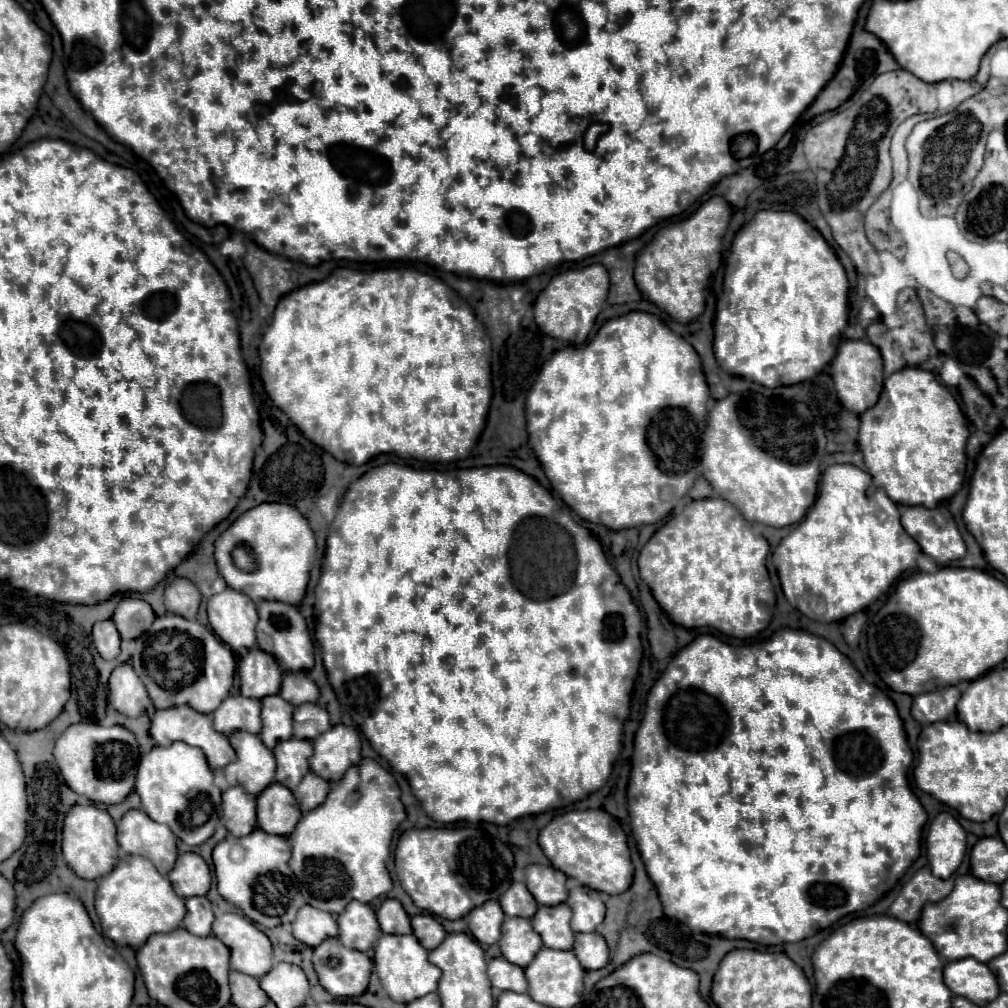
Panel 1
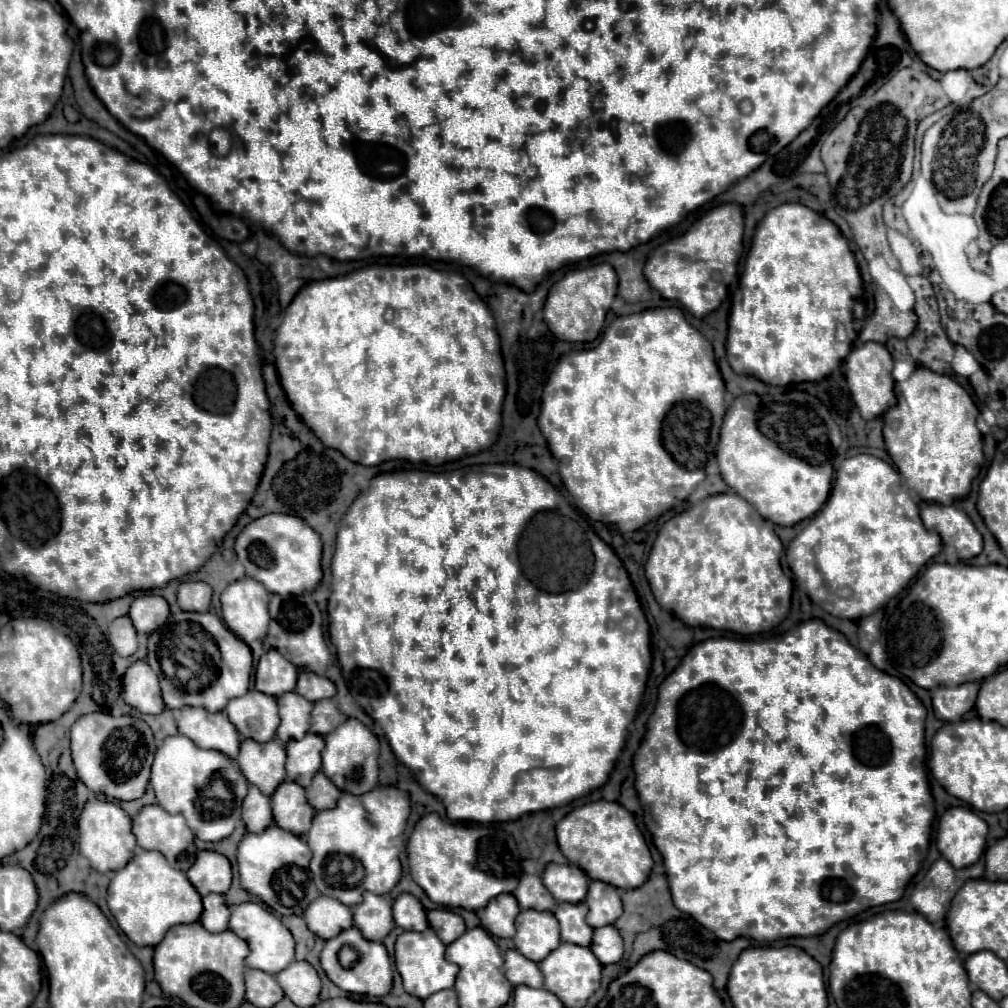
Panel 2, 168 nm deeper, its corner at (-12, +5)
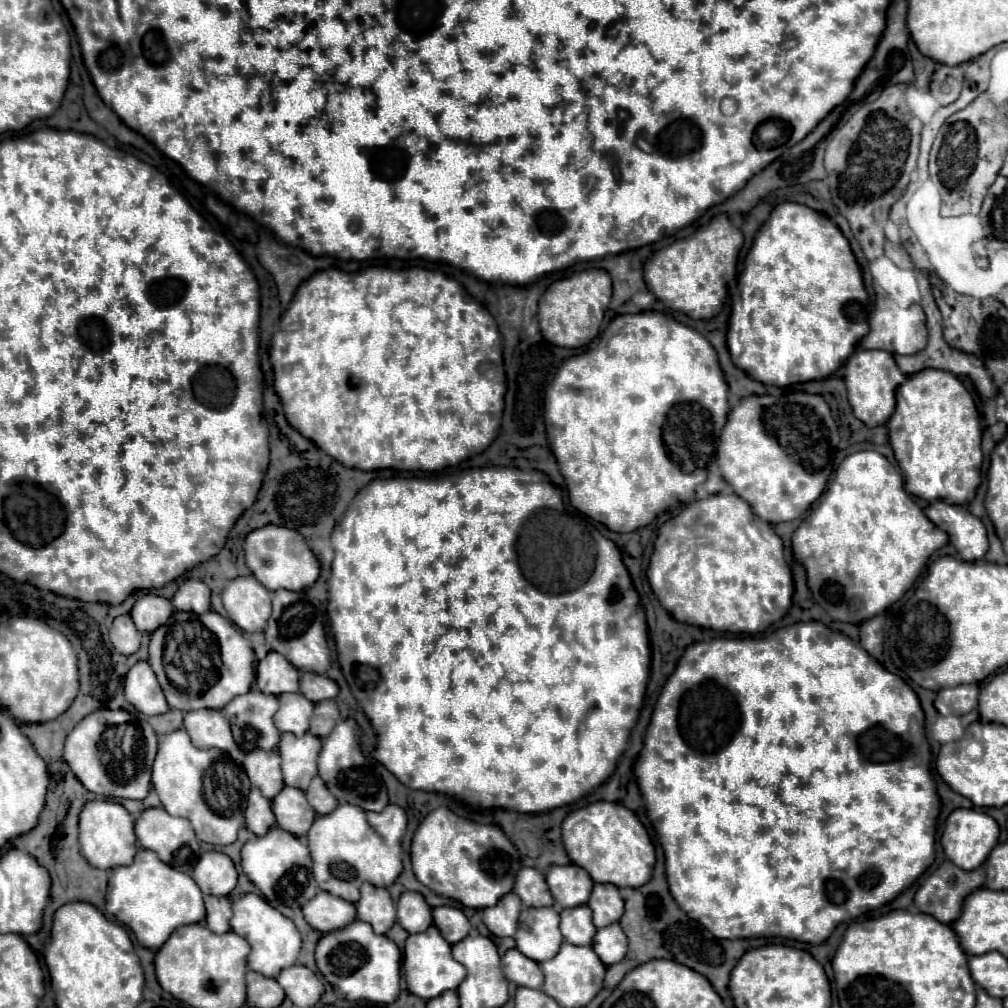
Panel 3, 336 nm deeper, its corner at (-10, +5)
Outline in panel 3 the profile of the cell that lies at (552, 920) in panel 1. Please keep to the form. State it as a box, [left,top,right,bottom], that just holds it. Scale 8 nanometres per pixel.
[560,905,596,945]

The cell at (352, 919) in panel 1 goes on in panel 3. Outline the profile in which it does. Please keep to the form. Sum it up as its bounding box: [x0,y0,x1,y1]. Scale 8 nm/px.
[356,885,396,933]

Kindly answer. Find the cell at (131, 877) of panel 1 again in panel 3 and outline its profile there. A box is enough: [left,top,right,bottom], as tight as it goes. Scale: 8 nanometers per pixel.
[106,849,206,949]

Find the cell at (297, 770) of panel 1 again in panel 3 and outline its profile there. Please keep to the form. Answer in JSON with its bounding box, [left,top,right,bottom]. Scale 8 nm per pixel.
[278,733,322,791]

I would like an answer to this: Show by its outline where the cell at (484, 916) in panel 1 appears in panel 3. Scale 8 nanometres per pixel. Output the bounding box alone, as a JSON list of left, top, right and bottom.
[482,893,520,937]

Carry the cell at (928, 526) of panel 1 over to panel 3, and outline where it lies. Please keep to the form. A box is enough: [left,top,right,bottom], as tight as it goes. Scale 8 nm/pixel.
[926,501,988,561]

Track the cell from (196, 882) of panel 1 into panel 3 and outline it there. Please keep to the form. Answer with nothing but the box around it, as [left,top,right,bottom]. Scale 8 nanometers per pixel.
[192,851,238,895]

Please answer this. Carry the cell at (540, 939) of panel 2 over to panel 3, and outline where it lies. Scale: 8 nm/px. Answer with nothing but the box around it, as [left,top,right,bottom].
[514,907,560,961]

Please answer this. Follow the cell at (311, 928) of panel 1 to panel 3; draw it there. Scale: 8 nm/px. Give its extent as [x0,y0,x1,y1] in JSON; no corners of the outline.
[302,891,356,933]

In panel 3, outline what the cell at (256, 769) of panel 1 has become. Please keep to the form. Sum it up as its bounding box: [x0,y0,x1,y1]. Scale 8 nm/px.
[244,749,284,799]

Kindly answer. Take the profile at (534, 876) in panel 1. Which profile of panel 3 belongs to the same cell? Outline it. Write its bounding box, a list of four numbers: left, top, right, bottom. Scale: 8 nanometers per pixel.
[546,863,594,907]

